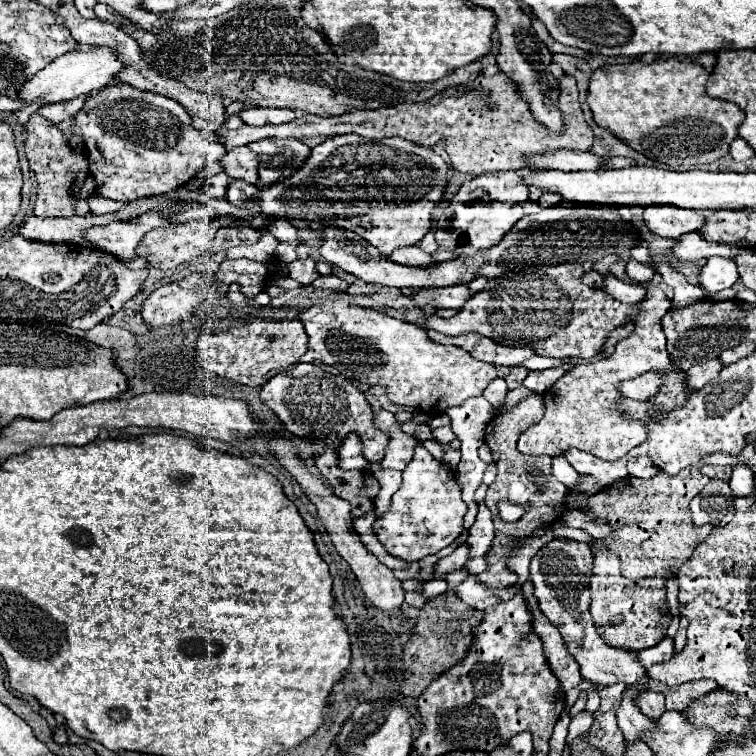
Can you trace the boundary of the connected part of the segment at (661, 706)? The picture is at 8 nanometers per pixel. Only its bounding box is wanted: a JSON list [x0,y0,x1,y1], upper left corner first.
[637,692,665,720]

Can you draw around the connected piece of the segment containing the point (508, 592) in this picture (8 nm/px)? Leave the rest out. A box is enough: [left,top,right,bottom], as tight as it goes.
[457,576,515,610]

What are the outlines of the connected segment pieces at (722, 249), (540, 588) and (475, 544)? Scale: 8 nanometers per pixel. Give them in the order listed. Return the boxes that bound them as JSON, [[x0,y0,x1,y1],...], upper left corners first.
[[667,232,741,260],[529,540,645,686],[465,502,493,558]]

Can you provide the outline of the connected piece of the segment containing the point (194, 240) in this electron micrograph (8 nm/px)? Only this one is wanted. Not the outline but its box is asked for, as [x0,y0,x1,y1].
[135,220,213,270]

